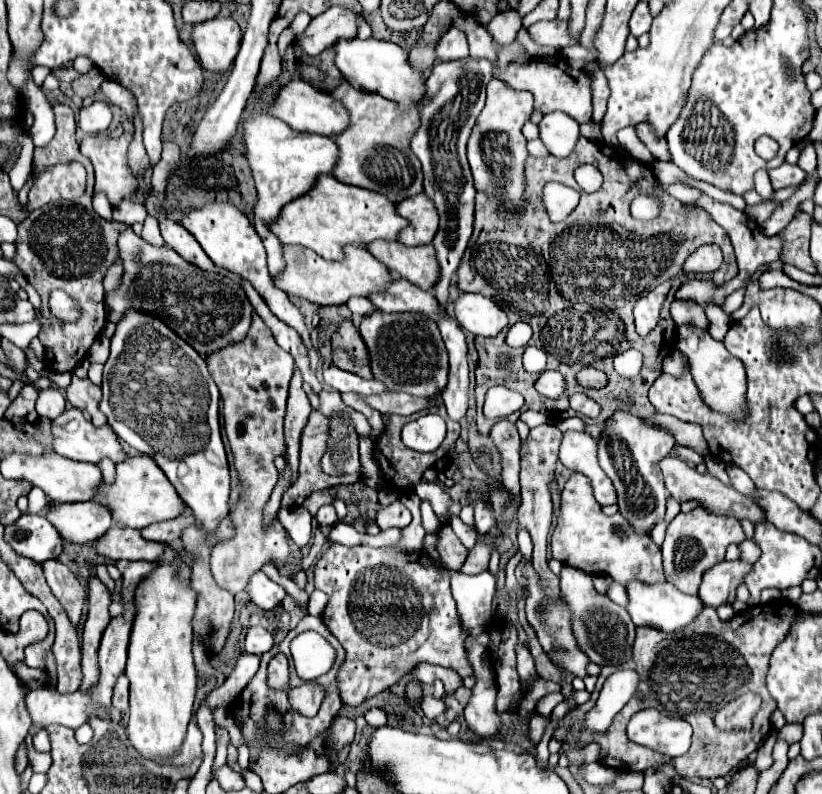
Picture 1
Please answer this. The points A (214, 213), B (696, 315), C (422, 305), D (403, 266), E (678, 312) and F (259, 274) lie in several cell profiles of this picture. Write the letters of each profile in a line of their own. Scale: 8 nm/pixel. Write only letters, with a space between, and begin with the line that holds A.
A F
B E
C
D

